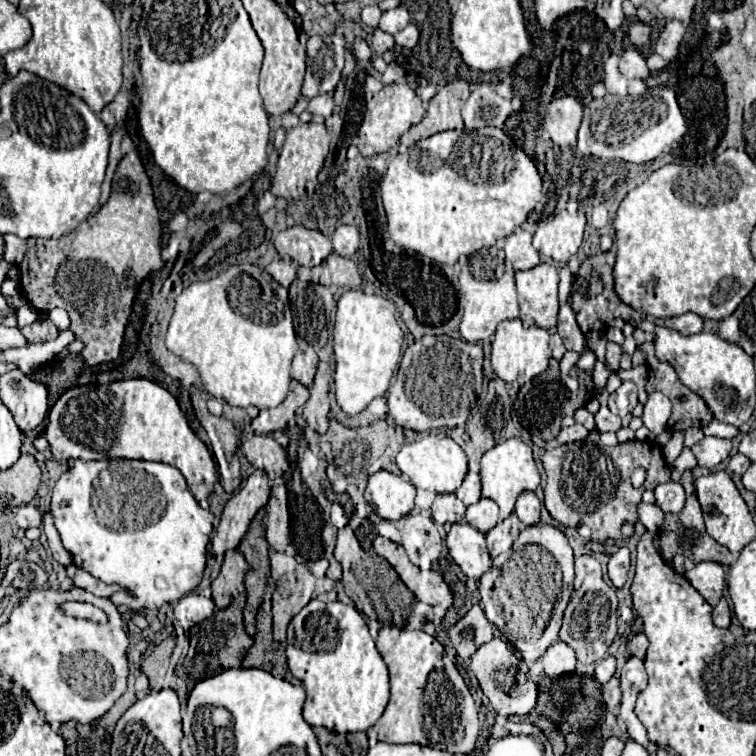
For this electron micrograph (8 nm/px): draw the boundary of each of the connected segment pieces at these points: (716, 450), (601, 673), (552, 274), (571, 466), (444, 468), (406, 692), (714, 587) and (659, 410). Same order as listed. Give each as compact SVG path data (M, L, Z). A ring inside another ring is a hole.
M706 436L691 448L698 460L698 466L704 466L704 468L714 468L720 462L724 462L730 456L730 450L732 450L730 440L722 440L714 436Z
M608 656L596 666L594 676L603 685L614 676L614 670L616 670L616 660L614 660L614 656Z
M538 264L532 270L516 272L520 320L526 328L556 328L558 316L558 270L552 264Z
M598 430L590 432L588 438L556 446L546 450L542 456L544 470L548 474L546 484L546 510L554 520L558 520L566 528L578 528L580 524L590 526L592 538L598 542L604 540L624 540L622 526L626 522L636 524L636 506L640 504L638 490L630 484L630 474L636 468L646 470L644 490L656 488L662 482L670 480L670 466L662 456L662 448L656 442L624 442L620 446L600 446L598 444Z
M404 429L404 448L396 456L398 468L420 490L428 490L428 492L434 492L434 494L452 494L452 492L456 492L456 496L466 506L476 504L480 500L480 488L482 488L480 486L480 476L474 474L474 472L468 472L468 458L462 452L462 448L452 438L448 438L444 434L432 434L436 432L438 433L440 430L431 430L430 436L422 438L428 432L414 432ZM462 480L464 480L464 484L462 484Z
M384 626L376 638L376 648L382 654L390 670L390 702L382 718L374 724L380 742L390 744L422 744L426 746L426 734L422 730L422 696L424 684L432 670L438 670L442 664L444 648L434 636L428 636L422 630L402 630L396 626Z
M696 564L686 572L686 578L710 606L718 604L724 592L724 570L720 564Z
M660 392L648 394L648 400L644 404L642 420L644 420L644 426L655 436L665 430L670 417L670 406L672 406L672 402L668 400L668 396L664 396Z

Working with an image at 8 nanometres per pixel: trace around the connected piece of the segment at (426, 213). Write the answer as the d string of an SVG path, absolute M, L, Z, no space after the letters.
M448 130L448 132L438 132L438 134L434 134L429 138L420 140L412 148L408 148L404 154L398 154L390 162L388 170L382 176L380 194L382 194L383 206L386 212L388 234L396 242L396 246L414 250L418 254L424 254L440 268L440 265L452 266L458 262L458 258L462 254L468 256L468 254L472 254L472 252L476 252L484 246L494 246L496 240L512 234L514 228L518 228L526 220L526 216L534 210L536 202L542 198L542 180L540 180L540 174L538 174L534 162L502 130L484 130L484 136L478 130L474 130L472 134L468 130Z

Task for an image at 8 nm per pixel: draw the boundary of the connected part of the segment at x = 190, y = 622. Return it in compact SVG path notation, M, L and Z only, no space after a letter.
M190 592L186 594L174 608L174 618L176 622L188 630L192 628L194 624L210 618L214 612L214 602L202 594L196 594L196 592Z

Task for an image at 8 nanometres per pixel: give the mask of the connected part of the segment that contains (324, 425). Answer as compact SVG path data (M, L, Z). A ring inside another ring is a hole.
M320 362L314 384L310 386L310 398L304 404L304 420L306 424L316 430L318 434L324 434L328 430L328 412L330 412L330 402L328 402L328 386L332 378L332 366L328 362Z

